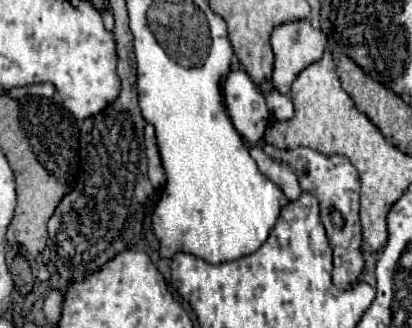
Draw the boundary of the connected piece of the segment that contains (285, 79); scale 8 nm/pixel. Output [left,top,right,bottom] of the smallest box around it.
[271,20,325,94]

